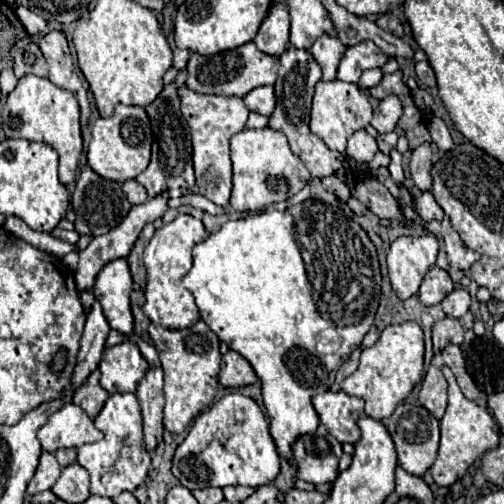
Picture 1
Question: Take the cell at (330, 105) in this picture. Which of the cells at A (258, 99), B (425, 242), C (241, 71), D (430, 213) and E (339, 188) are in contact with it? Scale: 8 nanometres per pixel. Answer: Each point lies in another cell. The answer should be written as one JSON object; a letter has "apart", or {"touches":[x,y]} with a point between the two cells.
{"A":"apart","B":"apart","C":"apart","D":"apart","E":"apart"}

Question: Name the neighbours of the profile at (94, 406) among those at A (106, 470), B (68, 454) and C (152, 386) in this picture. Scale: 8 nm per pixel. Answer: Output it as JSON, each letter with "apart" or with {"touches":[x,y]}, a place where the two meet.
{"A":{"touches":[101,408]},"B":"apart","C":"apart"}

